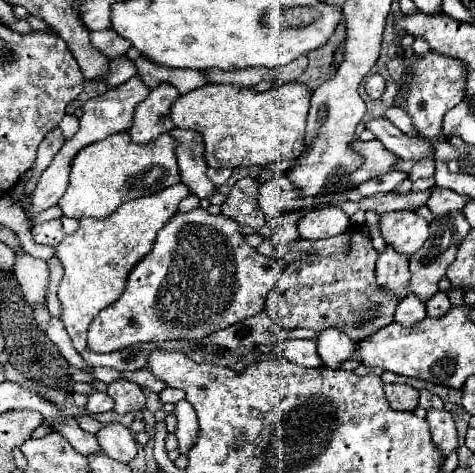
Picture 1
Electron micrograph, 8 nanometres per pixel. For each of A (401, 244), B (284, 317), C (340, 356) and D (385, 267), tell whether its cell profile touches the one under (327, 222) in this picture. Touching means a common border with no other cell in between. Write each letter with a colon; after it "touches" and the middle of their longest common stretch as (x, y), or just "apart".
A: apart
B: touches (334, 235)
C: apart
D: apart

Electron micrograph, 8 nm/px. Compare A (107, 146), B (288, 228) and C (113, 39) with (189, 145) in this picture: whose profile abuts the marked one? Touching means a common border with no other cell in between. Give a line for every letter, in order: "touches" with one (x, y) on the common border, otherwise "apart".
A: touches (175, 154)
B: apart
C: apart

